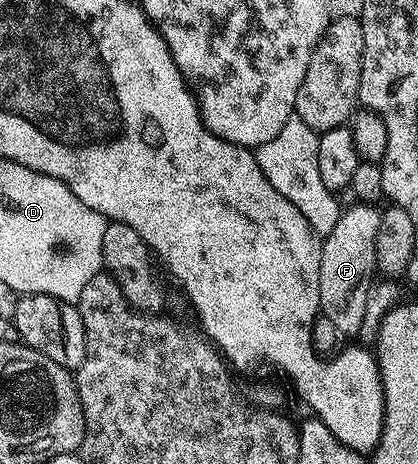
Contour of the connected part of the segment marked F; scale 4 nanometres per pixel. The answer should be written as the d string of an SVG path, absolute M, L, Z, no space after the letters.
M353 203L353 206L342 208L335 227L331 227L331 231L326 235L320 242L321 254L319 255L319 307L321 308L320 313L318 313L315 323L313 324L313 348L318 351L326 351L325 349L333 349L332 351L337 351L342 348L346 343L352 342L354 338L360 334L361 324L365 318L365 312L367 311L367 299L369 298L369 293L373 290L375 284L375 276L378 272L377 268L377 256L375 255L375 239L379 235L379 219L381 218L381 209L378 208L376 204L373 203Z

